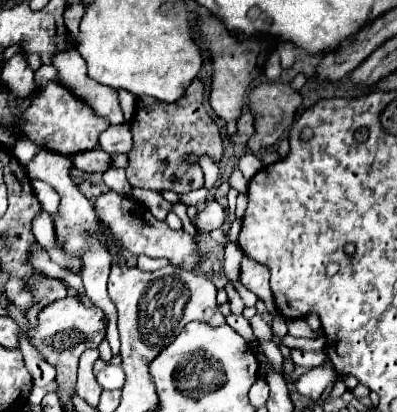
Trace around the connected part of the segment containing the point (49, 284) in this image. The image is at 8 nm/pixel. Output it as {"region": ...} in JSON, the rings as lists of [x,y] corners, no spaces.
{"region":[[[50,277],[36,279],[34,289],[32,289],[32,297],[34,297],[34,303],[32,303],[32,307],[28,307],[24,317],[28,319],[28,323],[34,325],[40,309],[44,309],[52,301],[58,301],[58,299],[66,297],[66,285],[60,279],[50,279]]]}

